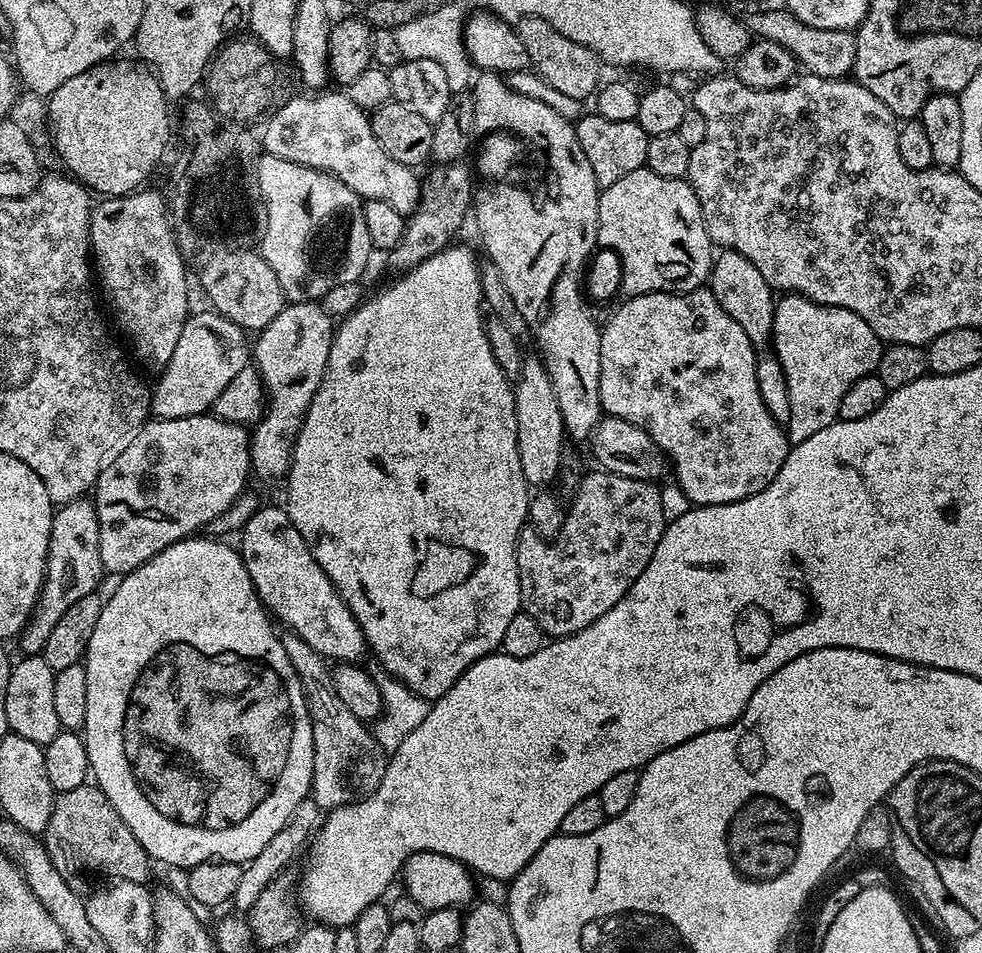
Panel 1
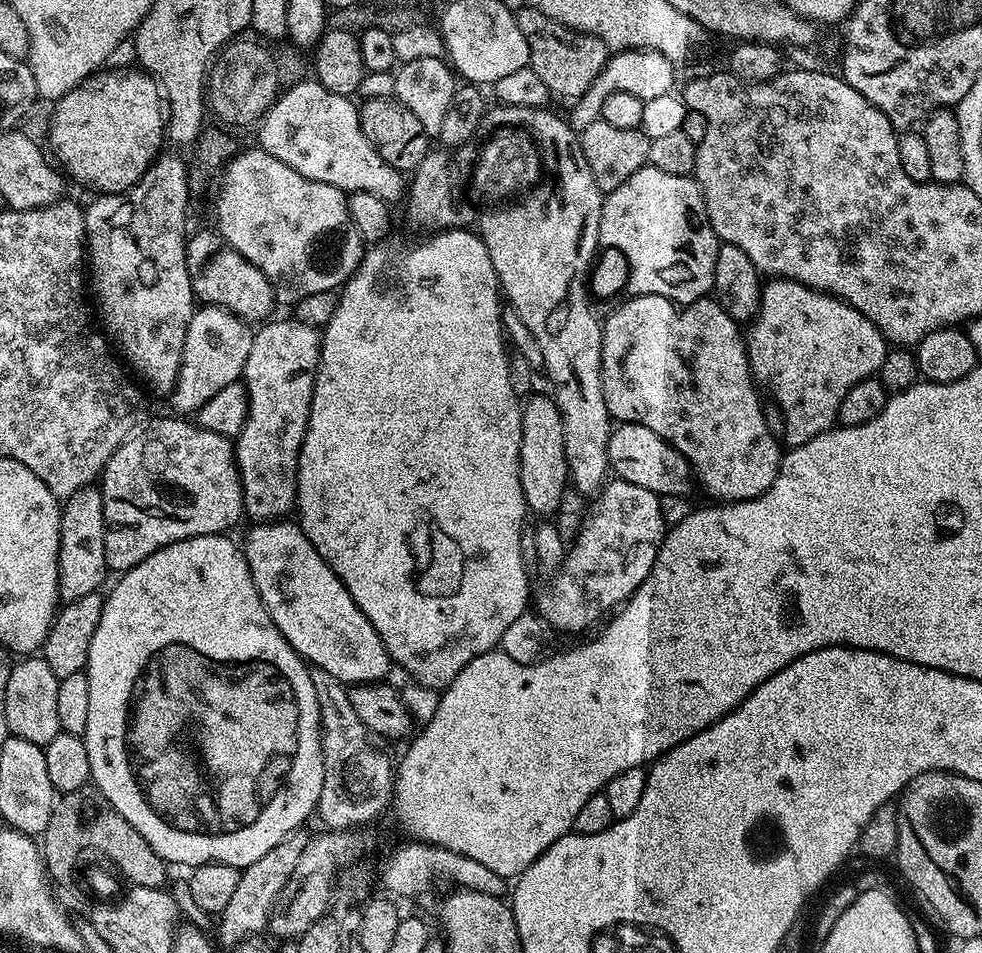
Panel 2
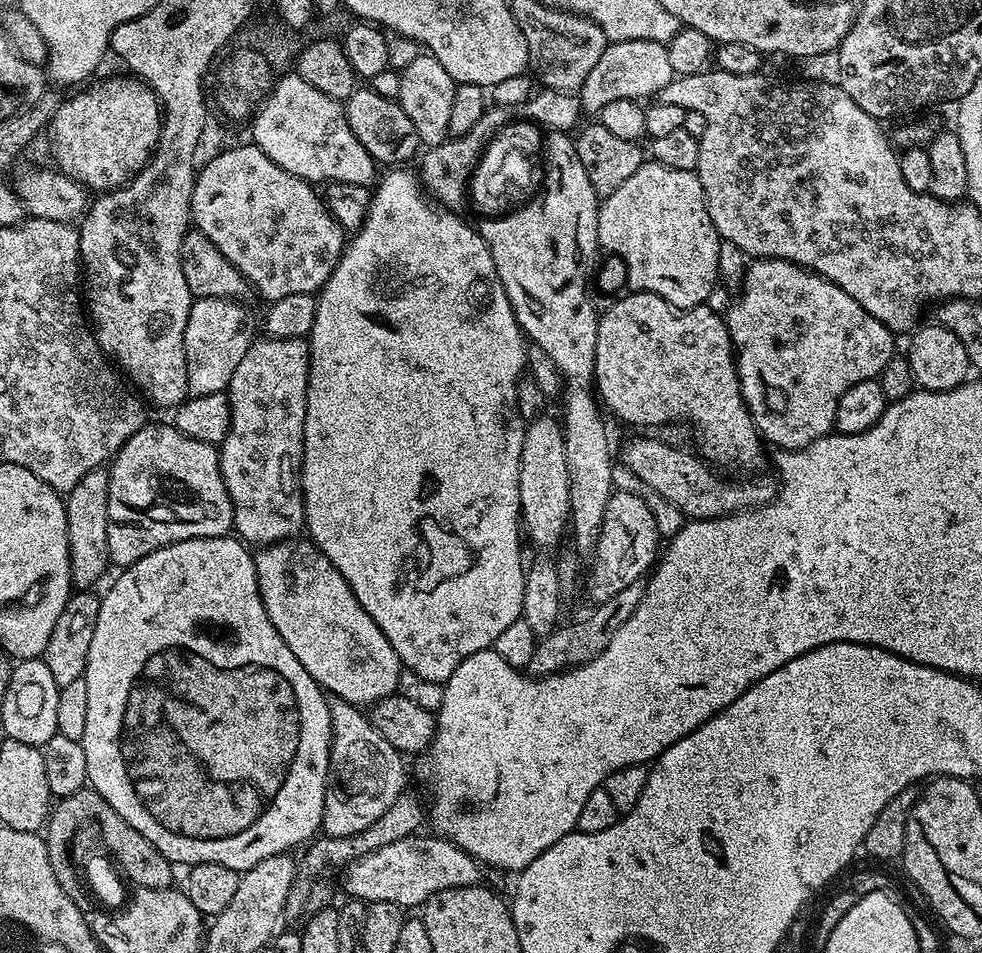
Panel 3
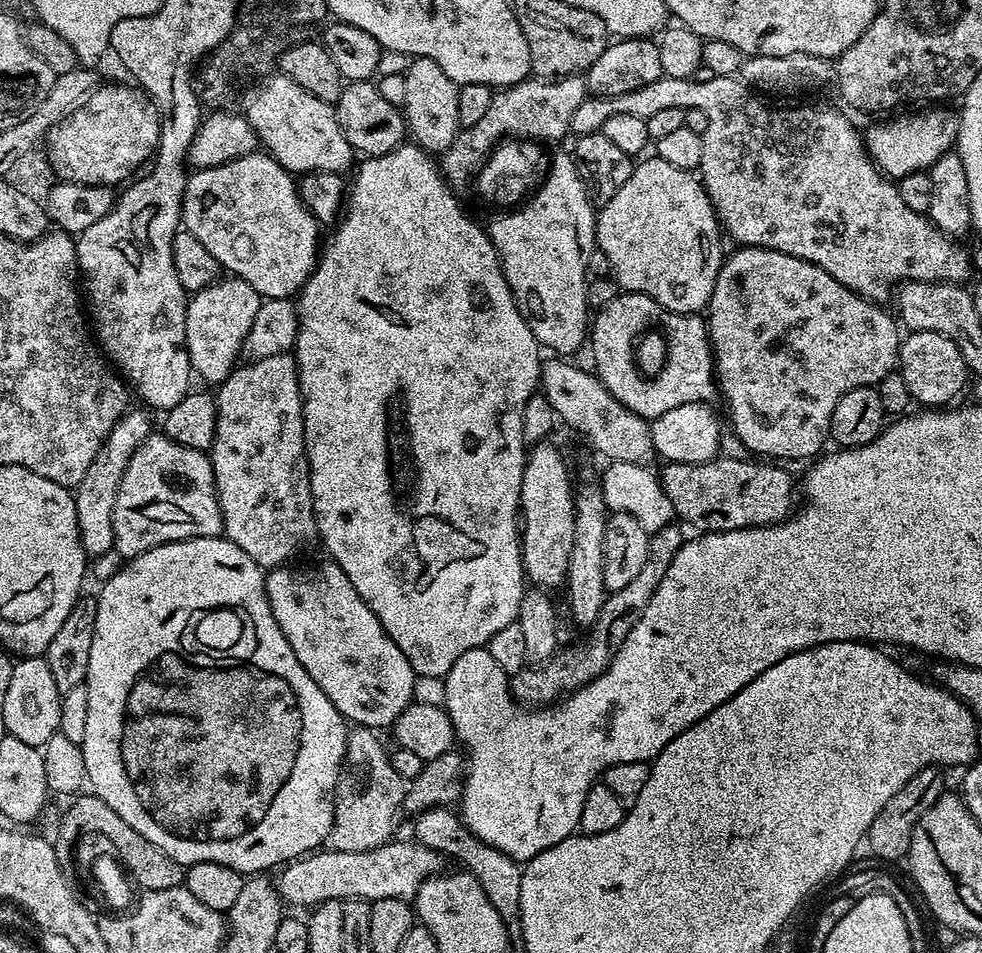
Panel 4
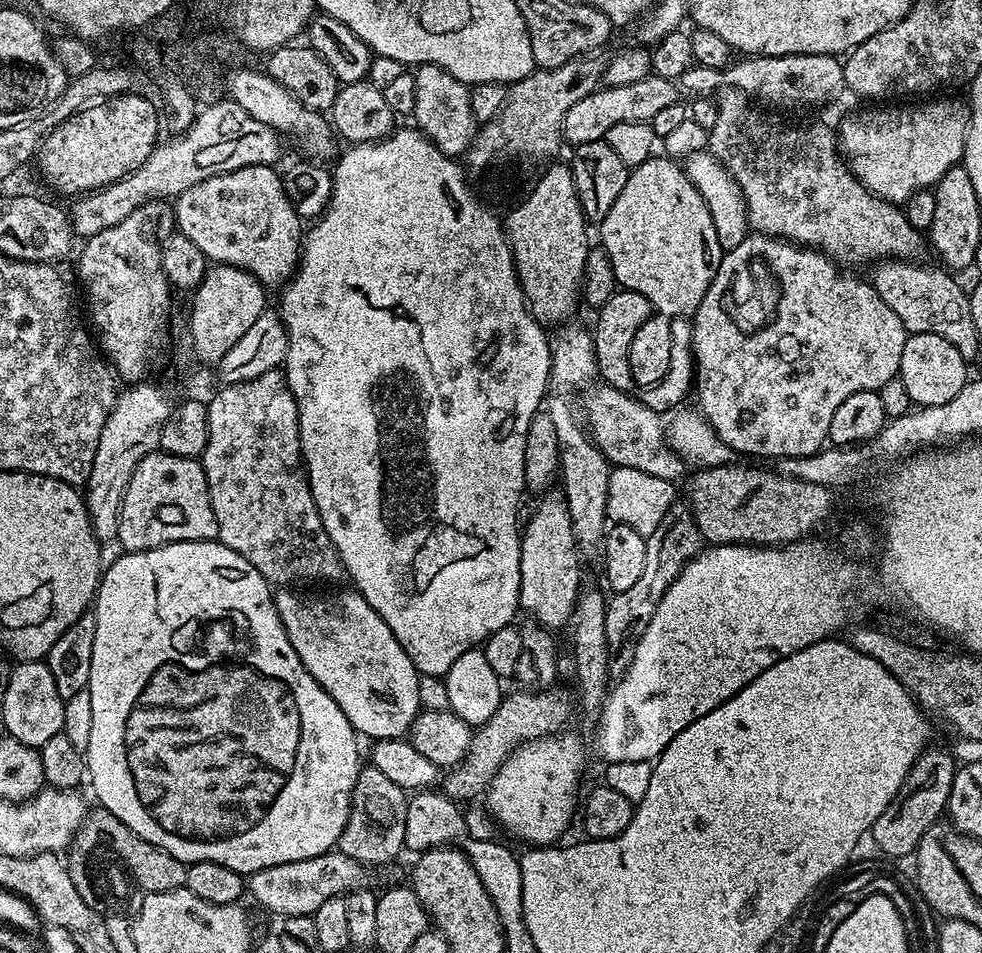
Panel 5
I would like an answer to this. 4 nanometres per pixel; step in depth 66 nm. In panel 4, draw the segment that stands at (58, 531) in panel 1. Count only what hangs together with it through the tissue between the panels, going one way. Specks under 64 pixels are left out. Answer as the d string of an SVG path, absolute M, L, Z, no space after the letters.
M125 412L124 417L112 427L110 434L104 439L104 445L98 450L94 462L90 462L86 474L82 474L82 482L78 482L74 489L78 510L78 534L84 552L90 558L104 556L108 551L113 551L114 502L118 498L118 486L122 482L122 474L126 474L126 466L134 450L153 431L152 424L148 421L149 413L144 412Z

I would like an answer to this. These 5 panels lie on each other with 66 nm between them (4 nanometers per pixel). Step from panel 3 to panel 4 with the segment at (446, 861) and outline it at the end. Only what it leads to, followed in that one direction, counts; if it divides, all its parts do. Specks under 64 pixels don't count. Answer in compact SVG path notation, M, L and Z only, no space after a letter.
M391 840L372 851L325 850L291 861L279 871L281 874L276 878L277 892L287 905L313 908L323 901L347 899L373 901L398 898L409 901L415 897L422 881L443 869L443 855L415 840Z

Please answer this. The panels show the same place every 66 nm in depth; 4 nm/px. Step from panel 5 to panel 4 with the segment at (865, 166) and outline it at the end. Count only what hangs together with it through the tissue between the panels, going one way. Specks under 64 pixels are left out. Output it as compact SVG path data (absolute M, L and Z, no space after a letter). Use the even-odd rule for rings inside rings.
M928 106L923 110L912 110L909 116L896 114L884 118L881 124L873 126L866 132L868 155L876 163L877 168L889 178L899 178L906 174L914 174L931 168L938 158L953 151L958 134L957 113L947 112L944 106ZM928 108L928 109L927 109ZM924 111L925 112L920 112ZM896 116L896 117L895 117ZM892 119L893 120L888 120Z

